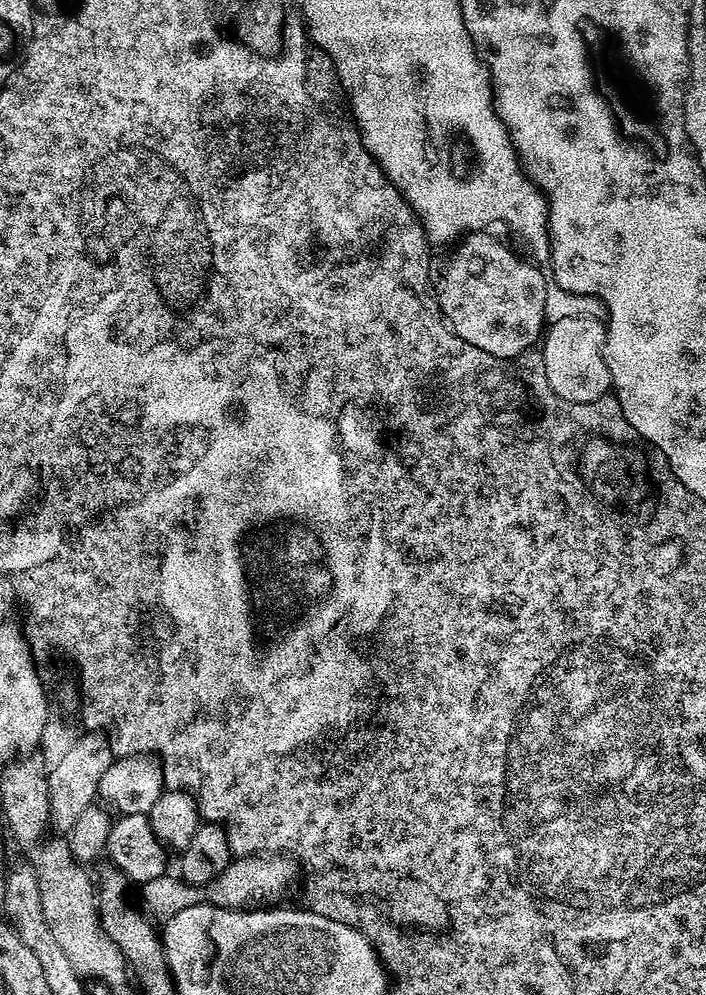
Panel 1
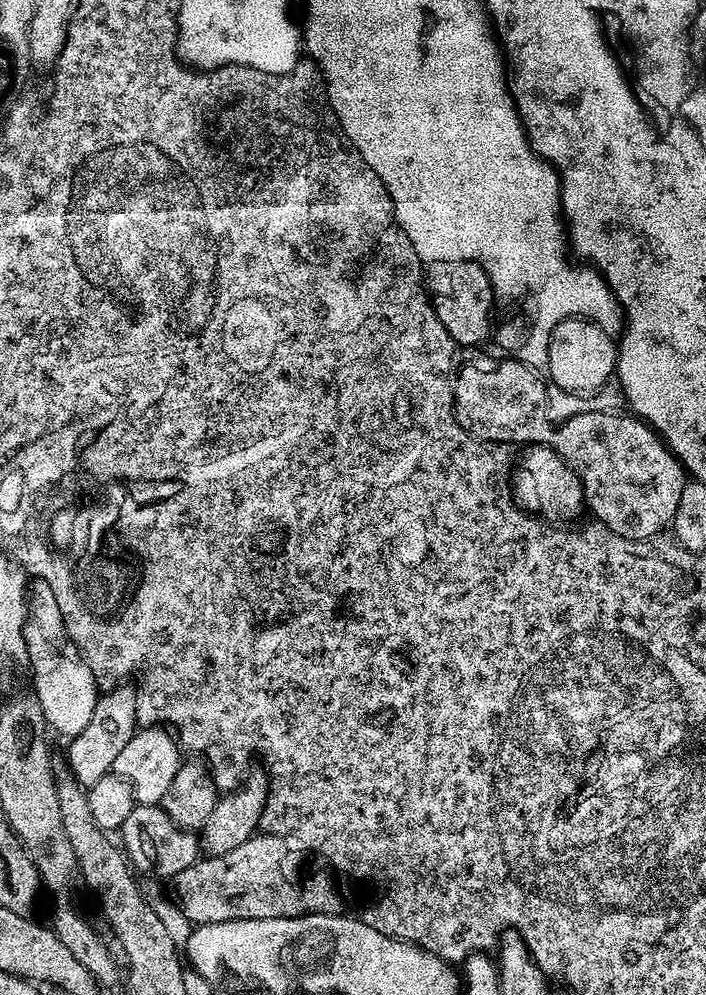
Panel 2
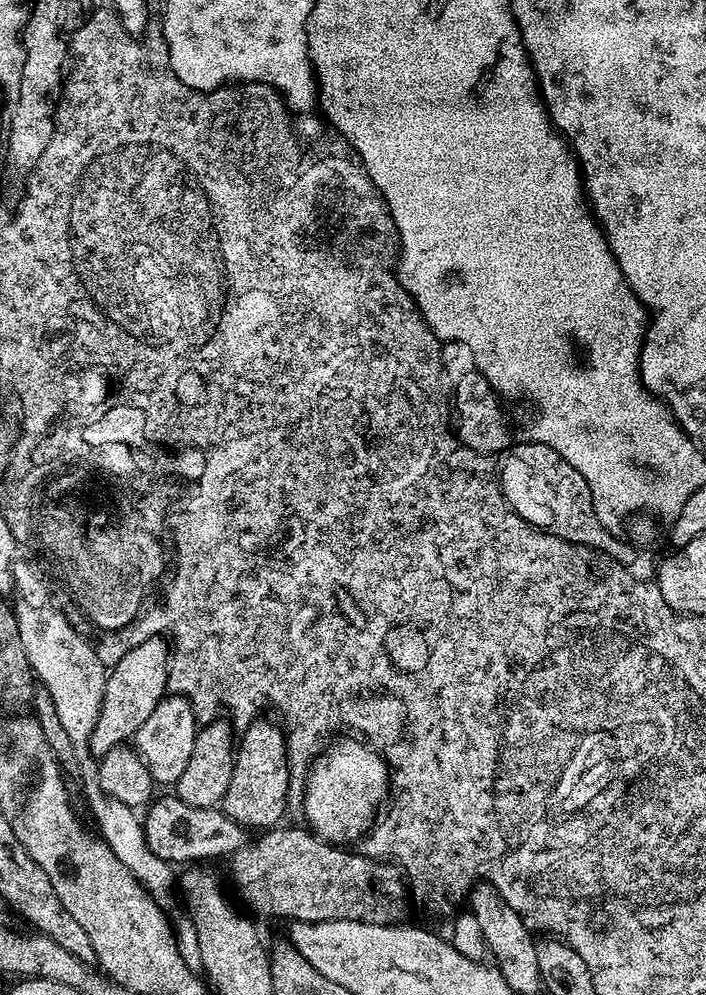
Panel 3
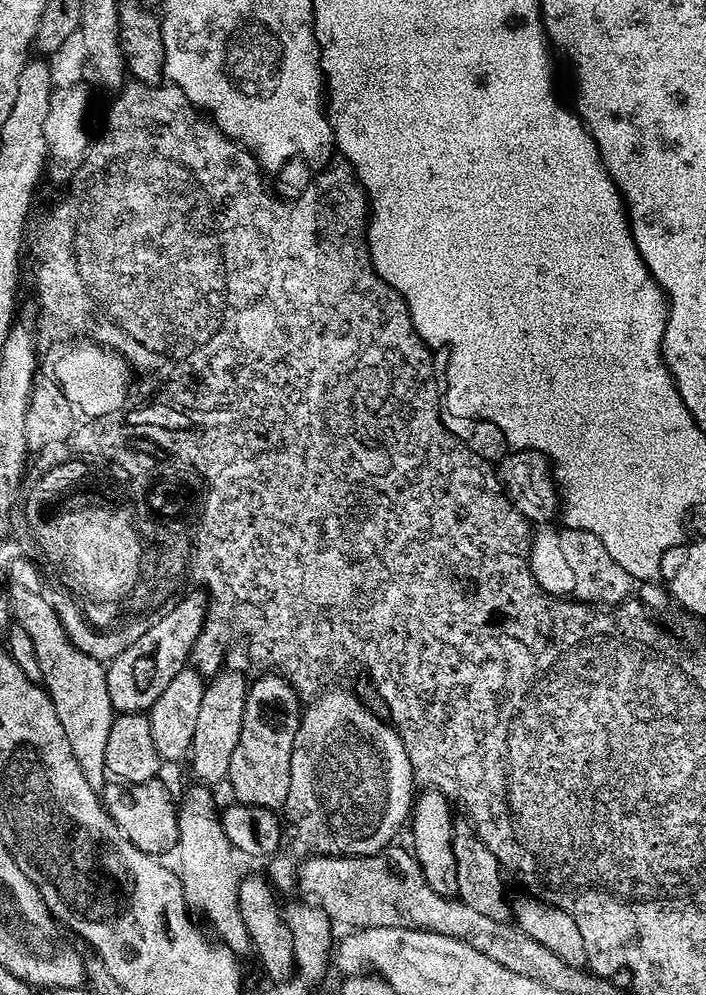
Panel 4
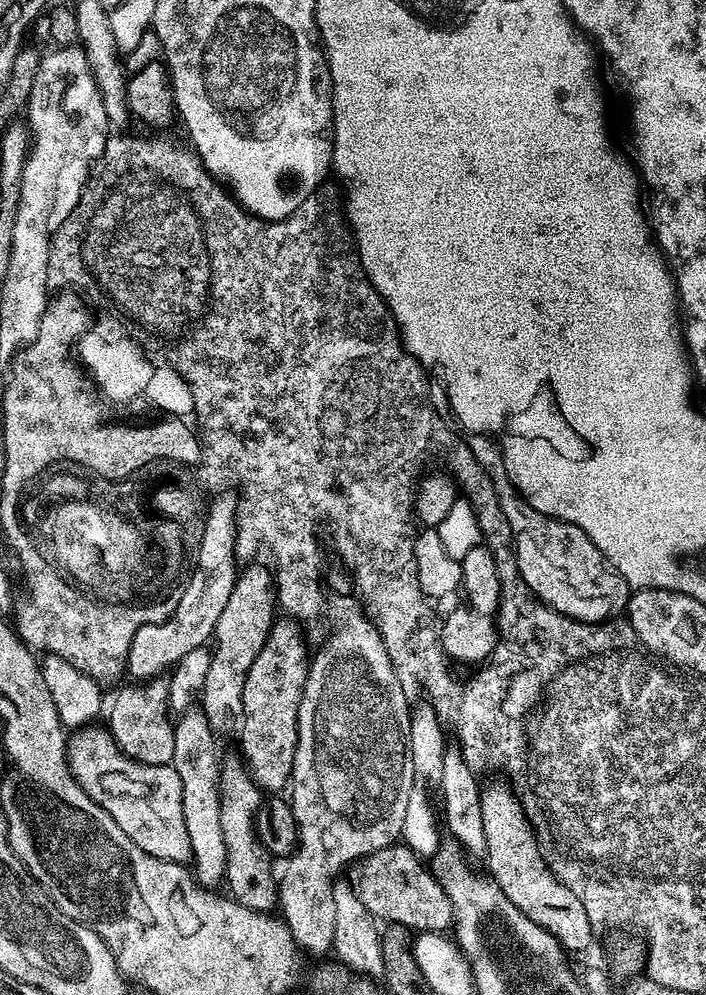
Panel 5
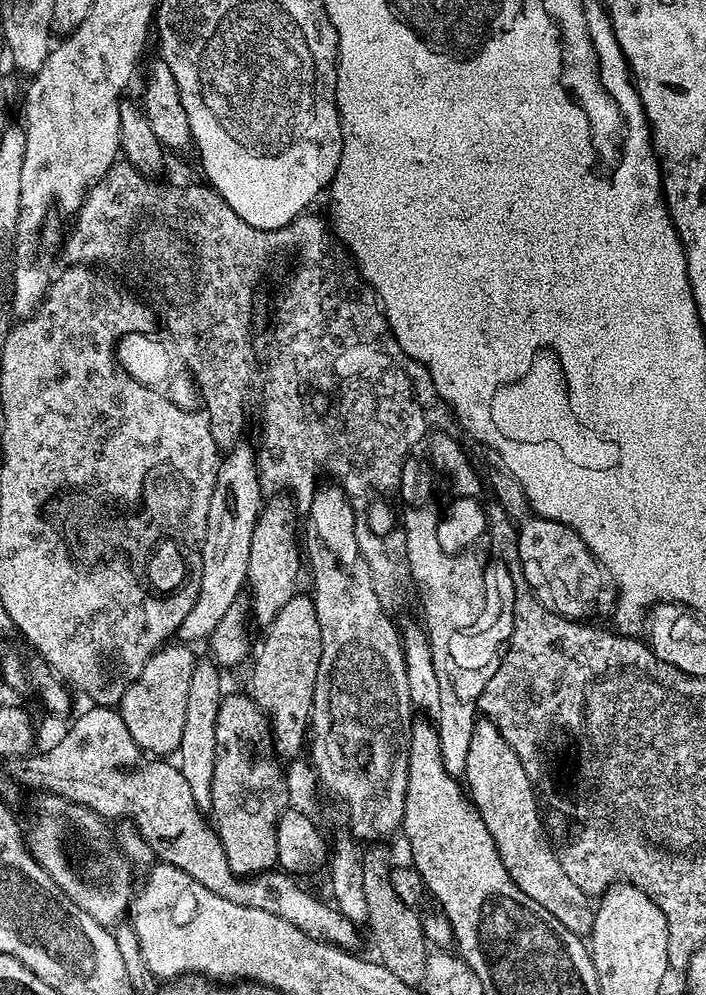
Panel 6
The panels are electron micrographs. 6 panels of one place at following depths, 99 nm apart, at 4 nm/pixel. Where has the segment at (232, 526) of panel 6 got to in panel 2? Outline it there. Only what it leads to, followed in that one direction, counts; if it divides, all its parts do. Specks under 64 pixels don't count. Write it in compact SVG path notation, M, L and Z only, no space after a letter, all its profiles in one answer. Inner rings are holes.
M121 682L117 688L107 689L97 699L94 706L94 715L90 717L90 723L82 734L71 737L72 744L66 749L68 764L72 768L72 773L78 778L78 782L85 786L91 786L104 776L112 772L114 758L118 758L126 742L138 731L136 722L137 689L131 688L131 683Z

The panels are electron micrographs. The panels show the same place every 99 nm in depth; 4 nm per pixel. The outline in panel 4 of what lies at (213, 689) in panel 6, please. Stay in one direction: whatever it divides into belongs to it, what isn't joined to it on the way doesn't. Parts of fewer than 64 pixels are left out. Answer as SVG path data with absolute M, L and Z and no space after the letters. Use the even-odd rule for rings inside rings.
M192 782L192 785L184 792L184 797L179 797L178 811L176 821L178 822L178 838L176 839L176 847L174 849L174 857L176 856L176 864L174 863L174 871L182 882L182 890L184 891L184 901L187 902L189 909L193 913L202 915L208 919L207 927L216 931L215 939L219 943L228 947L231 952L243 954L249 951L250 941L248 931L246 930L246 922L242 922L242 914L238 906L238 890L242 879L242 871L240 872L241 857L226 836L223 829L221 813L216 808L216 800L212 797L213 789L209 785L199 782Z

